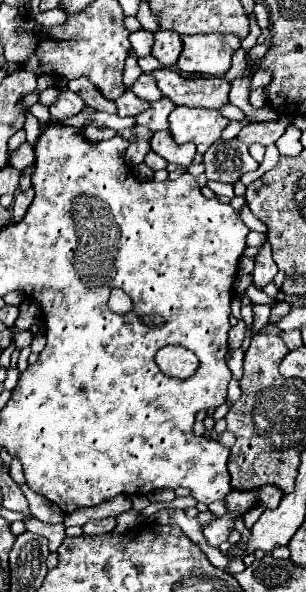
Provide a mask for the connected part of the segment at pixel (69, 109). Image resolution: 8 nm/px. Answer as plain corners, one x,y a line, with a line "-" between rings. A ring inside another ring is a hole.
63,90
63,92
59,92
59,98
49,106
49,110
51,110
51,120
75,116
75,114
81,112
83,106
85,106
85,102
83,102
79,96
75,96
75,92

